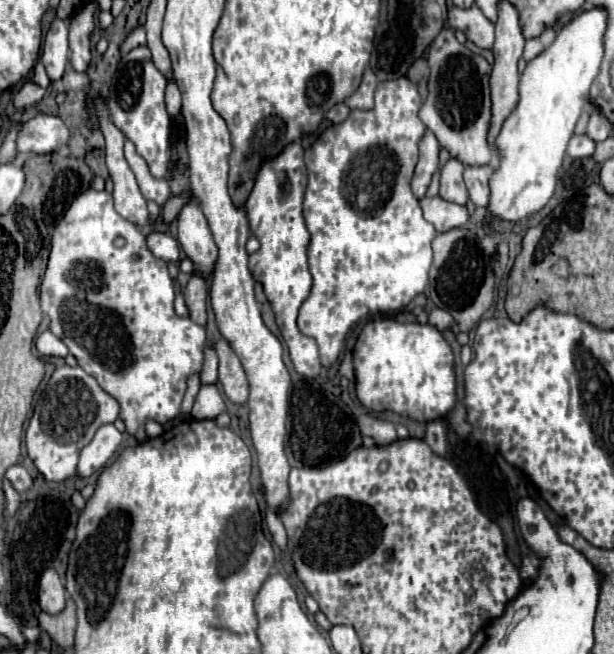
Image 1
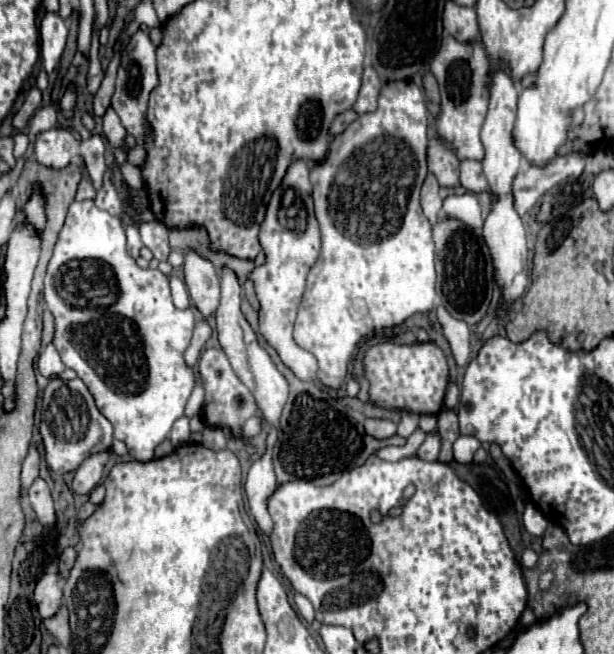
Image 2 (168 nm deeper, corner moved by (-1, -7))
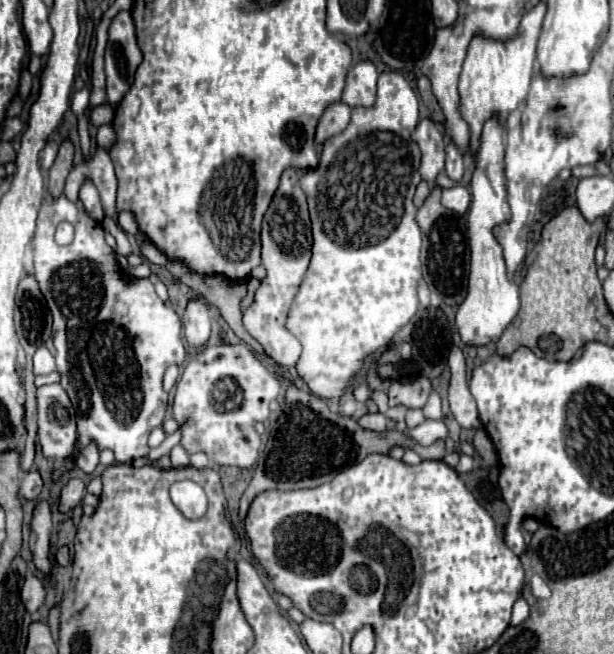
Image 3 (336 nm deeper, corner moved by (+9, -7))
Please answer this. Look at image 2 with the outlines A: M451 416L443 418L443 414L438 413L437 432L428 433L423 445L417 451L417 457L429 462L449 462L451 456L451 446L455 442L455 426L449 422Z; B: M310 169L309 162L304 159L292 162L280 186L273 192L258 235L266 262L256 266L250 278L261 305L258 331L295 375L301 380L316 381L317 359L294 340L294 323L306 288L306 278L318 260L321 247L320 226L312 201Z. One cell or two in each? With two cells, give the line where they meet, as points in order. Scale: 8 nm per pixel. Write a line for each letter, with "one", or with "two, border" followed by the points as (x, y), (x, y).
A: two, border (438, 432), (440, 439), (440, 448), (437, 454), (438, 460)
B: one

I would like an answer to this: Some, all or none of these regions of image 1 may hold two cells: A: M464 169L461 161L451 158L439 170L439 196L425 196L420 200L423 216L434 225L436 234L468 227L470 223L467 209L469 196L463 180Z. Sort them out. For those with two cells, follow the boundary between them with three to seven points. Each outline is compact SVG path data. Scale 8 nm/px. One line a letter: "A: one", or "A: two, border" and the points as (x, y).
A: two, border (439, 196), (453, 202), (466, 208)

